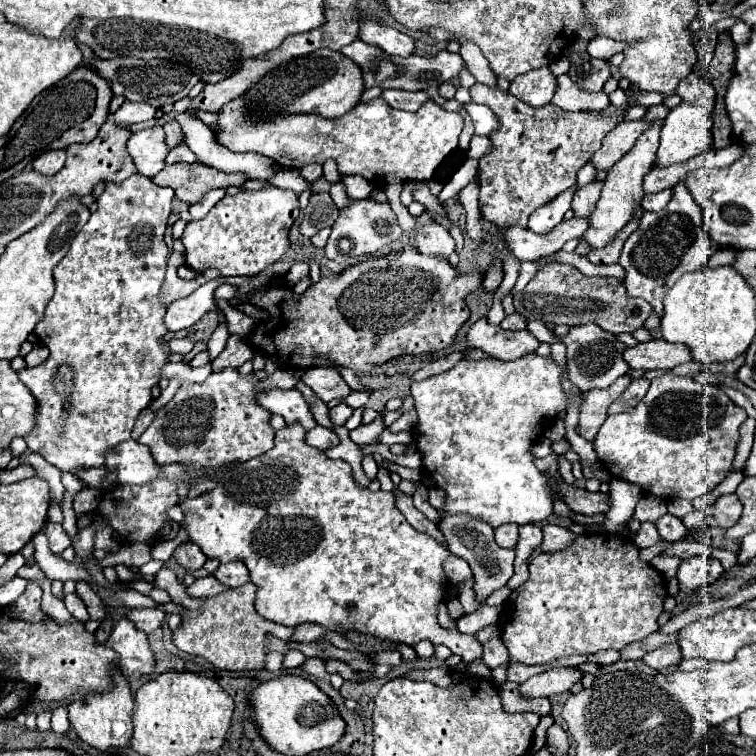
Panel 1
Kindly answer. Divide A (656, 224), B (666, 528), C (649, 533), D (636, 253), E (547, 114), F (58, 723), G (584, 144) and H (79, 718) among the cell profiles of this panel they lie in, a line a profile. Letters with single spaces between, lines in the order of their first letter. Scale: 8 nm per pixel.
A D
B
C
E G
F
H

